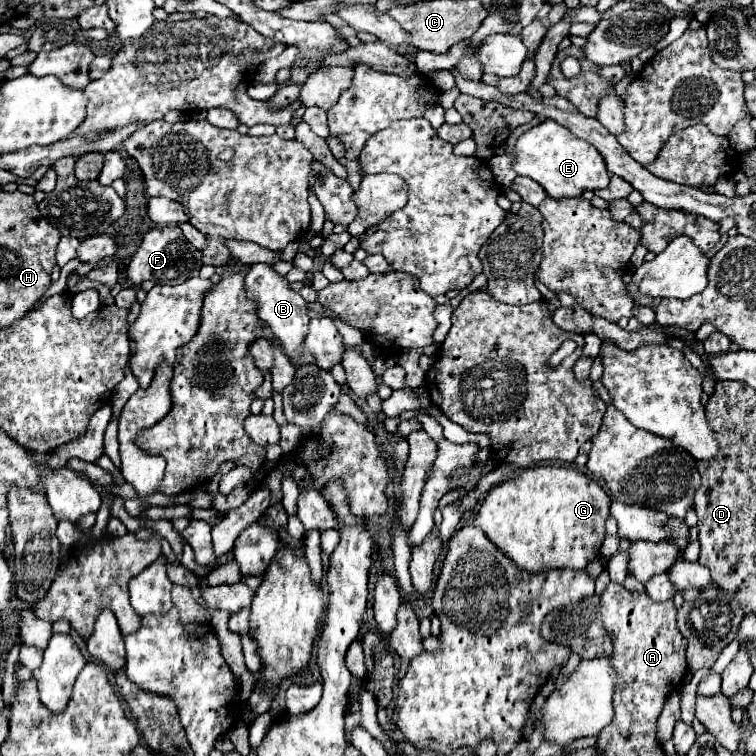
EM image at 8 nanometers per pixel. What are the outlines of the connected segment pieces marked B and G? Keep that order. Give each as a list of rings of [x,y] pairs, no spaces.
[[[255,263],[249,273],[247,273],[247,293],[251,299],[257,299],[259,303],[259,317],[271,327],[275,337],[283,343],[285,353],[295,361],[303,357],[303,351],[299,349],[301,343],[305,341],[307,329],[309,329],[309,315],[307,315],[307,301],[291,289],[291,283],[287,281],[285,275],[279,275],[271,263]]]
[[[537,465],[491,487],[473,525],[481,527],[521,569],[583,569],[599,555],[603,545],[609,503],[611,499],[603,487],[579,469],[565,465]]]

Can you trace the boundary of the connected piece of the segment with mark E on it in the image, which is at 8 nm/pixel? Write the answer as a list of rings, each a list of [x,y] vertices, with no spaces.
[[[545,119],[543,123],[525,131],[515,143],[515,157],[517,161],[513,163],[513,171],[517,175],[535,179],[547,191],[547,195],[555,199],[579,197],[587,189],[597,191],[609,183],[609,173],[599,151],[553,119]]]

